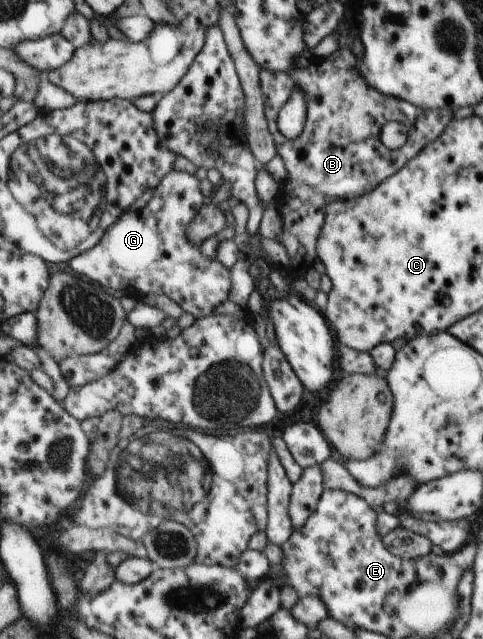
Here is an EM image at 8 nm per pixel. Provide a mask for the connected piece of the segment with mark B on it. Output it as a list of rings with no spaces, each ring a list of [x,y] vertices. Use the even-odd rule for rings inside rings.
[[[343,46],[330,56],[315,60],[308,68],[294,68],[289,73],[267,71],[262,76],[261,90],[264,96],[264,111],[268,127],[274,138],[277,152],[289,171],[289,176],[285,180],[285,192],[287,192],[285,196],[287,197],[274,201],[284,222],[280,242],[291,254],[290,257],[292,264],[296,265],[295,268],[297,267],[303,272],[313,267],[315,258],[317,258],[316,244],[325,222],[325,205],[335,199],[358,197],[373,190],[378,184],[405,167],[430,142],[437,140],[453,119],[453,112],[449,109],[422,109],[410,102],[383,94],[380,90],[370,87],[357,70],[358,60],[356,58],[351,48]],[[297,87],[301,87],[307,97],[306,123],[303,132],[297,138],[288,139],[278,129],[277,117],[281,107],[289,100],[292,90]],[[389,121],[403,123],[408,128],[407,142],[399,150],[387,150],[380,141],[382,126]]]

